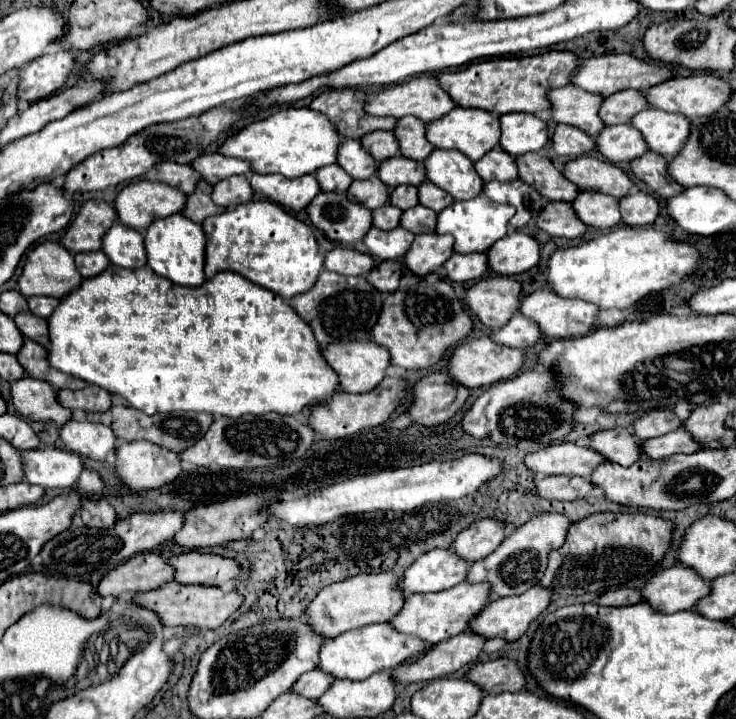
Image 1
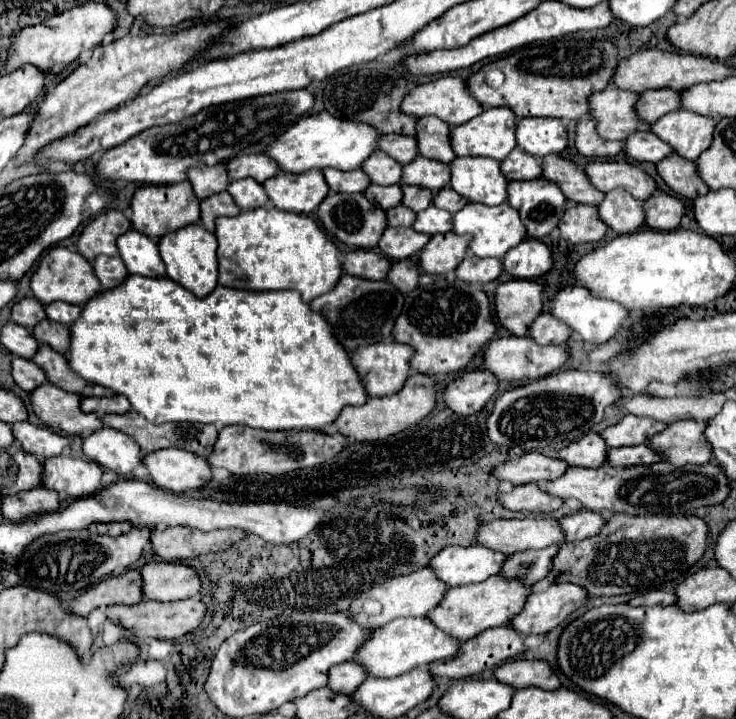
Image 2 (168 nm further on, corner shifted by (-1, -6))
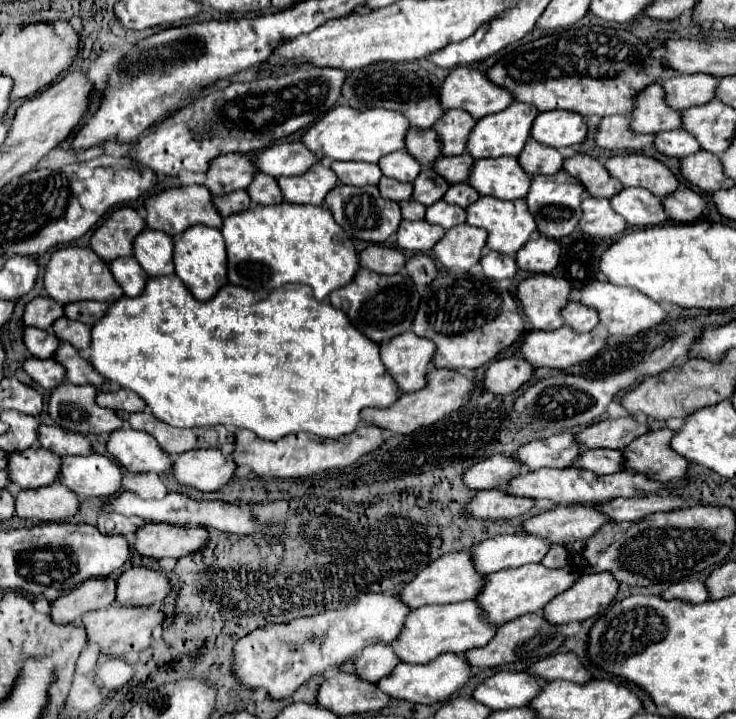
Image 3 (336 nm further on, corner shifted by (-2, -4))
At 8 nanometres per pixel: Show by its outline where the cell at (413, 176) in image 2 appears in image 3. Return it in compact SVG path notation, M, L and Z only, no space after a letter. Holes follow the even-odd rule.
M462 153L458 157L438 157L432 165L432 169L446 179L450 185L454 183L462 183L466 181L468 173L470 173L470 165L474 163L474 159L468 153Z

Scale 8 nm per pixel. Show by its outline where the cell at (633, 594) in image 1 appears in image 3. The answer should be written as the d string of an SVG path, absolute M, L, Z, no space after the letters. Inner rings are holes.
M684 581L670 585L660 597L664 599L682 599L686 603L704 603L708 599L706 587L700 581Z

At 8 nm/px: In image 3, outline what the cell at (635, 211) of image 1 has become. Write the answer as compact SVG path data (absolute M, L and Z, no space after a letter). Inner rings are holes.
M676 189L674 193L670 193L662 199L662 205L664 205L668 219L672 219L676 223L696 221L706 207L704 199L692 189Z

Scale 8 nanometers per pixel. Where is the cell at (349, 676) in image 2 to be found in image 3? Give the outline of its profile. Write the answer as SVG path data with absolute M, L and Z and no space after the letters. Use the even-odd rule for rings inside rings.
M372 645L354 659L354 675L366 683L374 683L390 673L394 665L398 665L398 659L390 645Z

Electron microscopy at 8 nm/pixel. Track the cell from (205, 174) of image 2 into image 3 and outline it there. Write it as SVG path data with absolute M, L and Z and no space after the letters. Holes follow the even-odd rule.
M230 153L230 155L222 155L210 161L204 185L208 187L212 195L224 195L230 191L246 189L254 173L256 169L248 155Z

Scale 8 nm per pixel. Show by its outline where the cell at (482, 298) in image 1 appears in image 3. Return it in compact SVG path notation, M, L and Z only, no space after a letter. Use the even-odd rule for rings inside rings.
M534 275L516 287L516 299L522 305L522 313L532 329L554 331L562 327L558 309L566 305L570 283L562 277Z

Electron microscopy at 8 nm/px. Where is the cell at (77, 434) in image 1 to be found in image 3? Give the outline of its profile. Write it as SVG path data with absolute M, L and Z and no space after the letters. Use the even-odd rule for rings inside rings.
M128 425L116 429L110 435L106 449L110 457L130 473L166 473L172 465L172 459L162 453L162 449L158 449L154 437L142 431L134 431Z

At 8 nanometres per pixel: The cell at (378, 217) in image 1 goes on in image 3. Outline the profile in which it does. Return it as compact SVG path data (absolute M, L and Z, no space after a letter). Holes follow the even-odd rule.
M406 199L406 201L400 201L400 211L402 211L402 219L406 221L416 221L416 219L424 219L424 211L426 207L414 199Z

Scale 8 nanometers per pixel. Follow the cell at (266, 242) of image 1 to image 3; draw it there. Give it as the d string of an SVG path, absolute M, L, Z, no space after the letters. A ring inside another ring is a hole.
M280 203L234 213L224 219L222 237L228 251L228 281L252 291L274 291L286 283L302 283L312 287L314 299L324 301L334 289L350 283L360 267L358 255L346 231L332 219L332 213L328 209L314 205Z

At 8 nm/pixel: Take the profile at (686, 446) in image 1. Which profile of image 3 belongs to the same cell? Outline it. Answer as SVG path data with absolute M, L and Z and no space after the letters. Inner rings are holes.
M586 449L578 461L574 461L574 467L584 467L596 475L610 475L624 469L626 463L624 451L618 449Z

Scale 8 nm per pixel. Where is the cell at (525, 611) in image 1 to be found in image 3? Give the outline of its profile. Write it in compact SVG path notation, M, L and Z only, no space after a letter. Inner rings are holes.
M610 573L582 575L570 589L556 595L554 601L548 601L542 615L550 625L584 621L608 607L616 591L618 583L614 581L614 577L610 577Z

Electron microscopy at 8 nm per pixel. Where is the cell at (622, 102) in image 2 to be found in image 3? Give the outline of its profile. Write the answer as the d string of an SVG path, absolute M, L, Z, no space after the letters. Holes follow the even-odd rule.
M658 83L644 87L634 97L634 111L630 131L634 133L658 133L680 129L680 111L670 109L664 103L664 89Z

